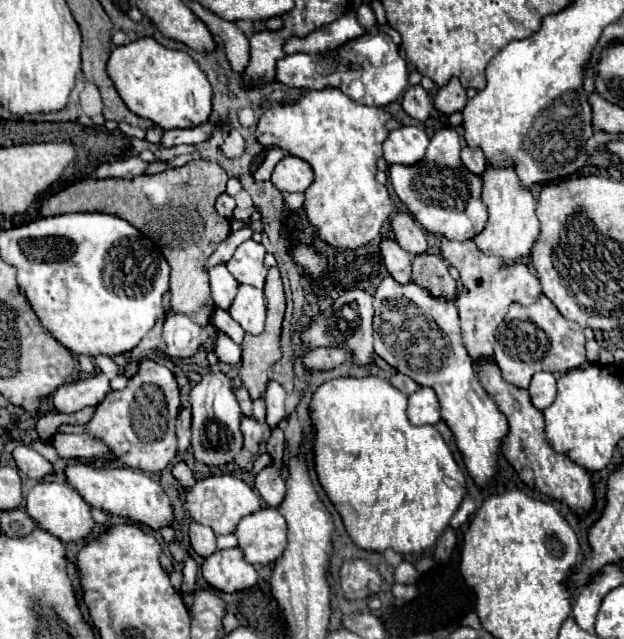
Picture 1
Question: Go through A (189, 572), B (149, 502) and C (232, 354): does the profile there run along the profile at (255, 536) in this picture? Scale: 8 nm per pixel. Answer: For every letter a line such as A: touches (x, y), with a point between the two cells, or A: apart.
A: apart
B: apart
C: apart

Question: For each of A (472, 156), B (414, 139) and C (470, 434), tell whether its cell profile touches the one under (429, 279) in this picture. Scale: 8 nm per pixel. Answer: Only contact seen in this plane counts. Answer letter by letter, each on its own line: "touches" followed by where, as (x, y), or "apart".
A: apart
B: apart
C: touches (424, 285)

